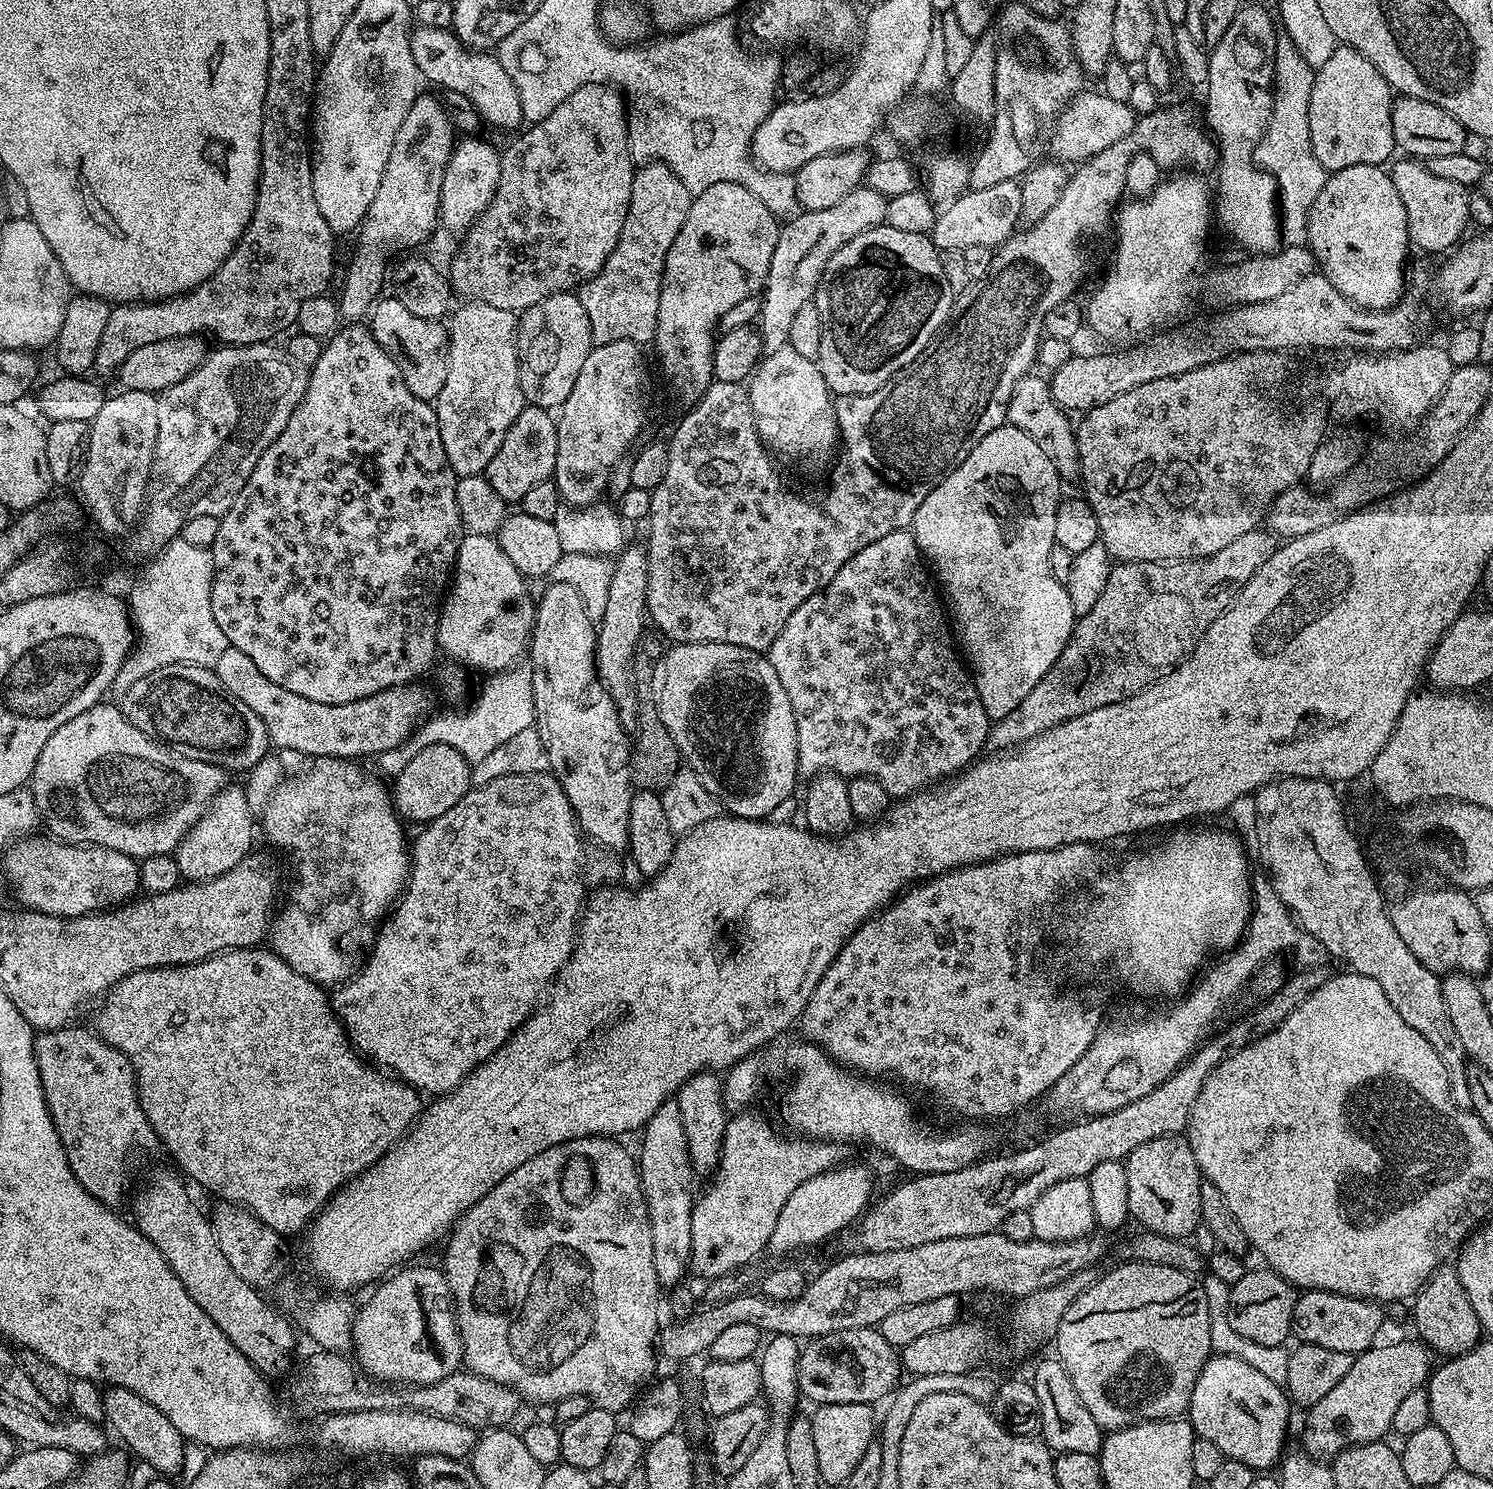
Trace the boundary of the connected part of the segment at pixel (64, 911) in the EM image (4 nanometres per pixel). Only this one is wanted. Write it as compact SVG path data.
M36 838L13 843L2 856L4 876L21 909L51 916L91 916L129 903L141 891L140 866L131 856L109 848L62 844L55 838L32 839Z

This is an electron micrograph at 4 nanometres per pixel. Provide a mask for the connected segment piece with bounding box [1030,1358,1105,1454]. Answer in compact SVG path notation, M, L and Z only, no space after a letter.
M1059 1359L1044 1360L1030 1375L1030 1383L1034 1386L1034 1394L1038 1397L1038 1410L1042 1410L1042 1439L1053 1453L1069 1452L1070 1454L1097 1454L1104 1445L1105 1433L1094 1422L1090 1410L1082 1406L1082 1398L1074 1390L1070 1376L1061 1366Z

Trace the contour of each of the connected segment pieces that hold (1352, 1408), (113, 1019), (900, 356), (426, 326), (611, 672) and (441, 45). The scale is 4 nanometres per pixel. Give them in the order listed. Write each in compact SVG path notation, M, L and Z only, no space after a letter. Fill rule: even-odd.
M1419 1339L1396 1340L1393 1344L1377 1343L1353 1359L1346 1378L1307 1409L1304 1420L1304 1448L1309 1457L1321 1462L1331 1461L1354 1444L1375 1444L1392 1432L1394 1413L1402 1398L1413 1390L1425 1387L1433 1371L1433 1353Z
M267 947L230 948L197 964L140 968L137 972L131 972L108 989L102 1000L104 1005L94 1023L96 1035L126 1054L136 1071L136 1089L142 1110L156 1132L157 1141L162 1148L164 1144L165 1150L176 1159L175 1167L193 1185L201 1184L206 1191L220 1196L216 1198L221 1201L248 1209L263 1224L270 1226L270 1230L280 1233L284 1238L295 1232L303 1233L334 1193L355 1176L361 1176L371 1164L377 1164L420 1119L422 1111L421 1093L404 1081L377 1070L352 1047L343 1024L333 1012L329 997L326 992L324 996L324 992L321 985L295 972L284 959Z
M883 223L877 228L871 228L858 234L858 238L850 238L850 242L846 242L846 246L842 246L842 250L838 250L838 254L834 254L834 258L830 258L830 262L826 262L826 270L816 287L814 302L818 306L818 315L822 318L822 350L818 361L820 373L833 394L836 396L865 396L878 390L891 376L898 374L898 370L902 370L910 362L914 362L914 358L918 358L918 354L922 354L924 347L943 328L945 320L952 313L954 294L946 282L946 274L942 274L941 255L940 249L933 246L931 235L909 234L902 230L894 230L890 225Z
M395 298L377 300L370 313L371 320L370 330L374 338L387 350L390 358L398 362L398 370L402 370L402 378L406 386L410 386L410 394L429 402L435 401L442 386L446 386L448 328L439 320L417 318Z
M629 543L627 547L623 549L615 557L612 566L612 577L610 578L610 586L606 590L606 614L602 614L602 618L598 621L598 627L596 630L596 674L600 677L602 686L608 691L608 697L612 699L612 705L616 707L616 713L620 716L620 723L625 729L632 730L637 727L638 724L638 707L636 708L636 684L632 681L632 659L636 656L636 647L640 644L640 635L644 632L644 620L646 624L646 613L648 610L648 603L646 602L646 590L648 589L648 553L643 547L640 548L636 544Z
M421 26L413 27L410 50L421 77L427 83L429 80L432 84L441 84L444 92L458 90L458 94L466 94L487 127L489 124L492 128L508 132L511 128L519 129L525 123L526 113L522 98L518 98L518 86L514 86L514 78L506 74L502 62L491 51L477 52L466 47L451 30Z

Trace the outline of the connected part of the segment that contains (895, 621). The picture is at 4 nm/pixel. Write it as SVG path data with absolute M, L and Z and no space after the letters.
M911 531L886 534L886 538L870 542L866 550L858 550L858 554L854 554L854 558L850 558L850 562L846 562L846 566L842 566L838 574L834 574L834 578L825 588L806 598L806 602L802 602L802 606L798 606L798 610L790 614L786 626L782 626L778 638L774 638L766 655L794 710L794 722L798 730L798 772L801 777L811 778L822 772L834 772L845 778L869 776L883 786L889 797L903 798L967 768L981 755L980 747L983 749L987 745L990 721L982 706L982 698L978 698L975 679L954 647L954 636L946 619L945 605L934 587L933 577L926 567L924 557L920 555L920 548L914 542Z

